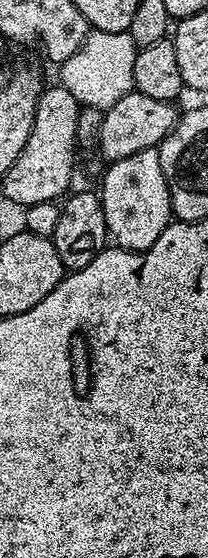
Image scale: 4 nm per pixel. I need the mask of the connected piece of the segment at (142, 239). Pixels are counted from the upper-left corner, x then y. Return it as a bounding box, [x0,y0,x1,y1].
[100,149,172,252]

